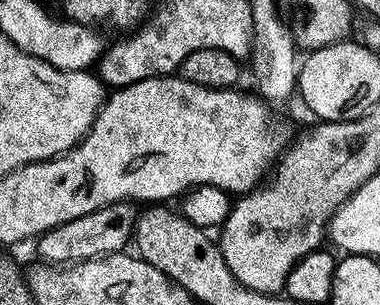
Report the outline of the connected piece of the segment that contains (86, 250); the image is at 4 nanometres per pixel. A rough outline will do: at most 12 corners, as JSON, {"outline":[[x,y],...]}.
{"outline":[[114,202],[52,227],[38,256],[67,265],[123,252],[139,206]]}

